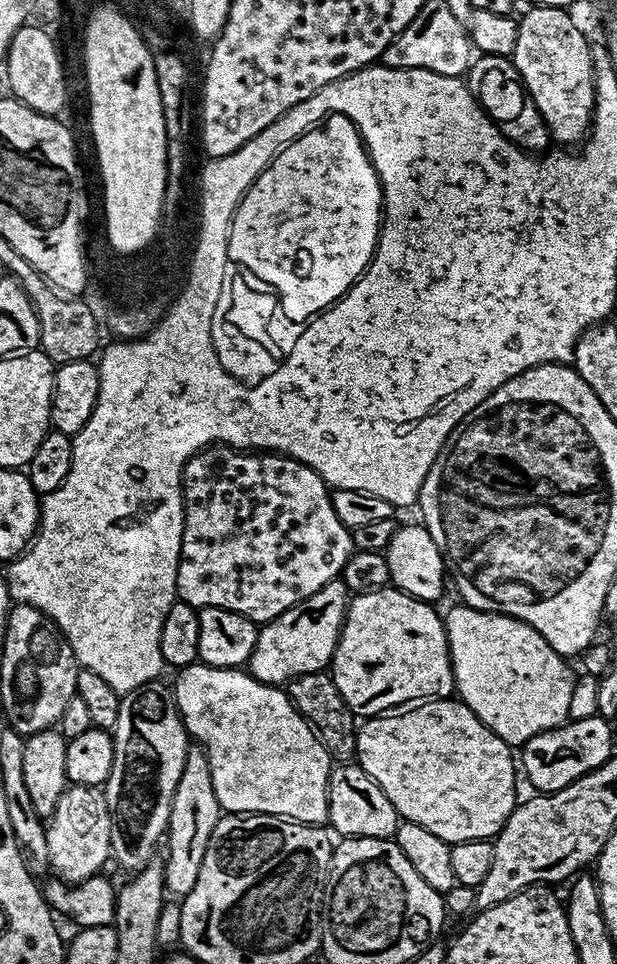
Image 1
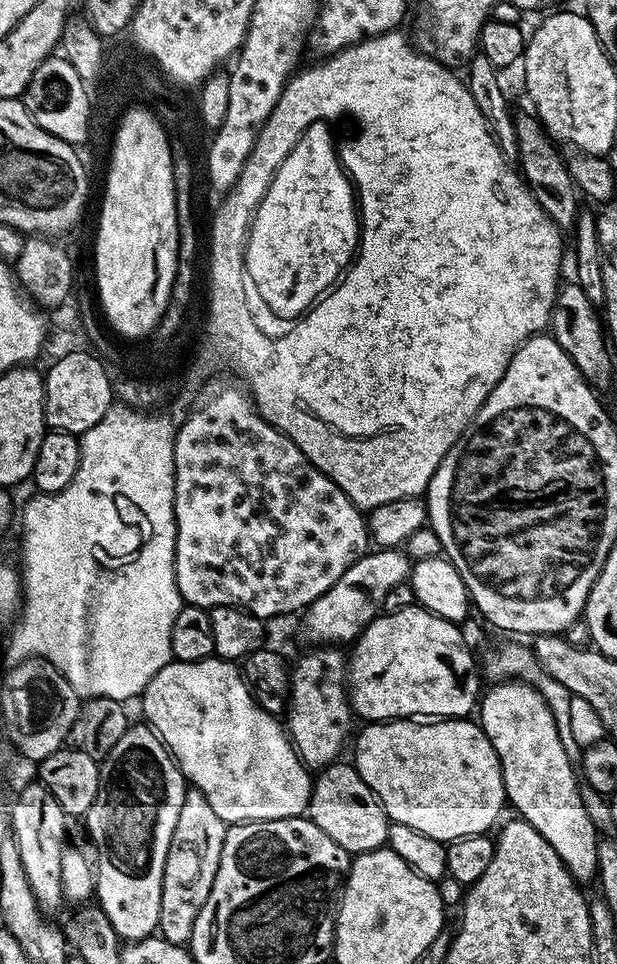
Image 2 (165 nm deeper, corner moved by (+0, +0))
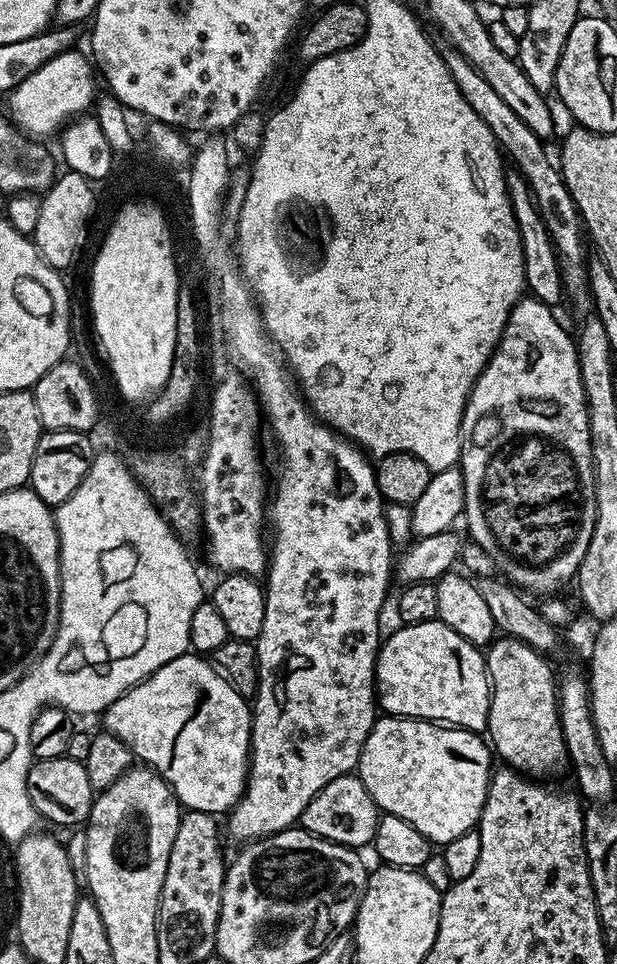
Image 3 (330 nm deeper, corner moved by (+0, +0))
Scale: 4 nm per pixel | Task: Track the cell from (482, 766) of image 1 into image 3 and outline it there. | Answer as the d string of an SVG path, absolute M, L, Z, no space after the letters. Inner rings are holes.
M384 714L366 738L358 775L381 813L410 822L433 845L443 846L479 825L494 771L492 760L493 749L479 732Z

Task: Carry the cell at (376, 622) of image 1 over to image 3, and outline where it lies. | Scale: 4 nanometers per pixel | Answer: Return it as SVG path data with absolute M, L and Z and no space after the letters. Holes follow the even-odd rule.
M439 618L405 624L383 637L376 653L374 691L379 707L389 716L406 716L409 720L431 720L441 726L465 728L483 733L488 726L492 686L486 656L477 645L458 634Z

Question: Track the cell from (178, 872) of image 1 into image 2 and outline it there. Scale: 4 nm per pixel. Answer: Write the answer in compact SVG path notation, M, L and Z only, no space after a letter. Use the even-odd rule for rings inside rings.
M189 787L184 793L182 810L178 810L178 826L174 826L174 838L170 838L170 850L166 854L166 866L162 874L158 932L170 943L184 946L191 941L194 918L198 918L198 910L206 906L206 898L210 898L210 886L214 886L214 874L218 874L218 862L222 858L222 846L227 833L224 820L218 818L210 802L206 802L206 794Z

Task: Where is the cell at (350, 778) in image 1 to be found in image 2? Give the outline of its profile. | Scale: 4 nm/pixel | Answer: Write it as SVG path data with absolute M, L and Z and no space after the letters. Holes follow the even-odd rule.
M344 763L330 764L315 777L307 815L319 828L326 830L326 834L330 834L330 838L334 838L342 850L350 854L383 848L388 842L390 823L386 810L373 794L372 788L366 786L355 766Z

